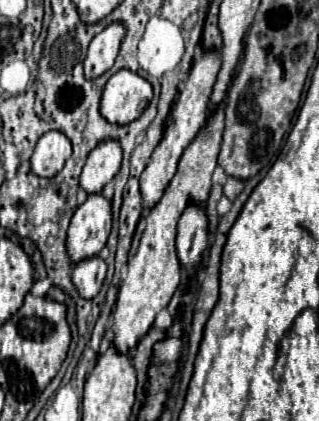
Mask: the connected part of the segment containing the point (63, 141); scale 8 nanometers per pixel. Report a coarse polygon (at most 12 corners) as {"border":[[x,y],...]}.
{"border":[[61,131],[45,133],[31,157],[37,177],[55,177],[71,157]]}

